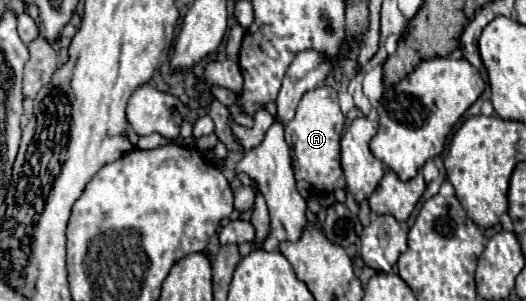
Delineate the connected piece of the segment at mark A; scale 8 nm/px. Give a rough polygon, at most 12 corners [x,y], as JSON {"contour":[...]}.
{"contour":[[333,87],[307,91],[285,125],[295,177],[333,191],[345,117]]}

